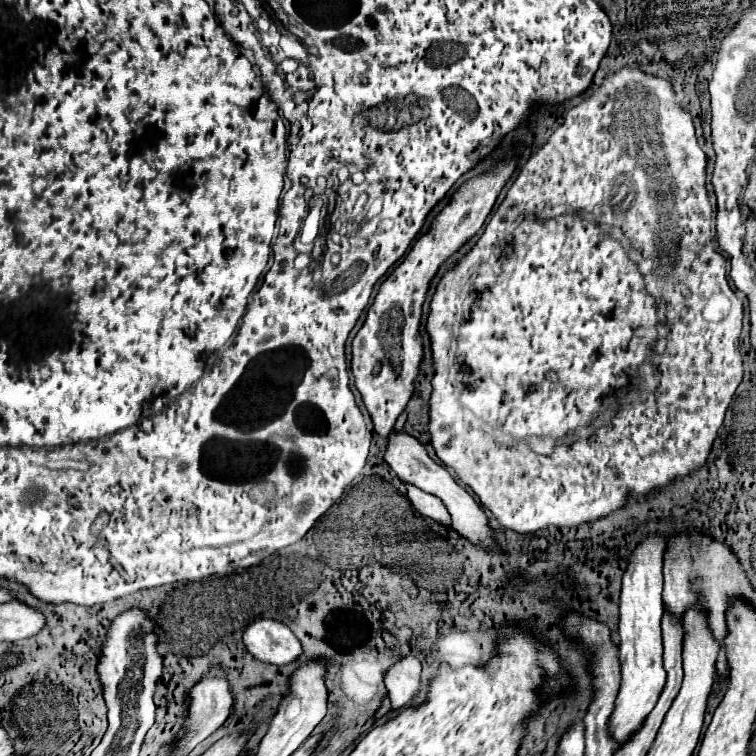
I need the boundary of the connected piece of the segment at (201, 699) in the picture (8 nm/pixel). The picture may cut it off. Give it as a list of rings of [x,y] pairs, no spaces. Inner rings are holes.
[[[214,664],[194,686],[192,698],[194,698],[192,712],[196,712],[196,736],[188,740],[188,752],[196,744],[206,740],[212,732],[216,732],[230,716],[232,696],[224,666]]]

